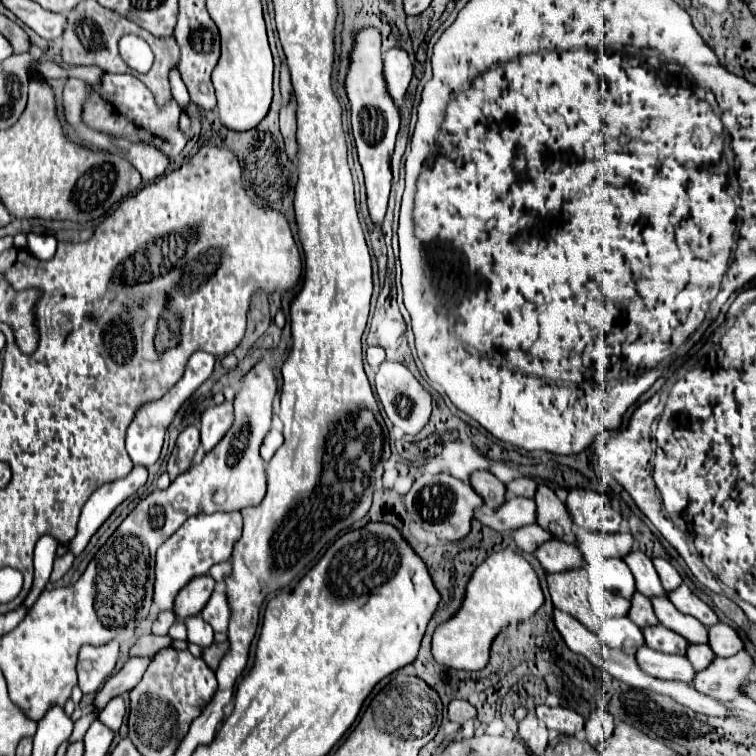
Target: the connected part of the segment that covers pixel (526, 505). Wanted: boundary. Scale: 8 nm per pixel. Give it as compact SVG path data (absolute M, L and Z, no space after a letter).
M510 495L508 501L500 509L496 509L496 513L482 513L478 515L478 519L496 531L510 533L524 525L536 523L536 503L534 499Z

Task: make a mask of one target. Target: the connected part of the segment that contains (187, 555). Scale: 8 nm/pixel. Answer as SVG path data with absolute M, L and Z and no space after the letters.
M220 511L212 515L192 515L186 523L158 547L156 555L156 585L154 585L154 603L164 611L174 607L178 591L194 577L206 575L208 569L216 563L230 561L232 549L242 535L242 515L240 511Z

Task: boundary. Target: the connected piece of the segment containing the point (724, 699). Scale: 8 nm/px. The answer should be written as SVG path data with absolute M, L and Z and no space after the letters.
M746 651L726 659L716 657L716 661L712 661L712 669L696 673L692 687L720 703L728 703L736 699L742 693L742 687L750 681L748 673L752 671L752 665L754 661Z

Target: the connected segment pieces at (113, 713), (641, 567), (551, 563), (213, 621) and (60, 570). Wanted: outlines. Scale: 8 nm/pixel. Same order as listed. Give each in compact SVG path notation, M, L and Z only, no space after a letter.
M116 697L116 699L108 701L108 705L104 707L104 711L98 715L98 721L100 721L100 723L104 723L108 729L118 731L118 729L120 729L120 725L122 725L124 713L126 713L124 699L122 699L122 697Z
M634 549L626 559L626 565L630 567L634 579L636 579L636 589L646 595L646 597L668 597L668 591L664 591L660 577L652 565L652 559L644 555L640 549Z
M552 539L544 545L540 545L540 549L536 549L534 555L538 557L538 561L542 563L542 567L548 573L562 573L562 571L586 567L584 557L578 551L578 547L562 543L558 539Z
M218 585L212 593L212 597L208 599L206 607L202 609L202 619L206 623L212 625L212 629L216 633L226 633L228 631L228 621L230 621L230 603L228 603L228 597L226 597L226 591L222 585Z
M66 551L62 557L56 557L56 561L54 561L54 569L52 569L52 575L50 575L50 583L56 583L56 581L70 569L72 561L74 561L74 557L72 557L70 551Z

